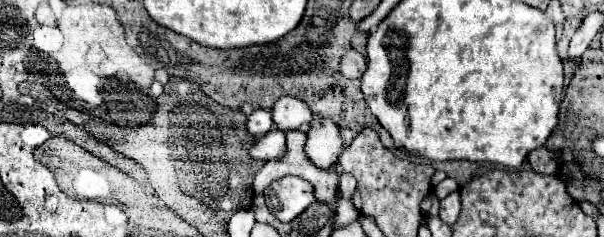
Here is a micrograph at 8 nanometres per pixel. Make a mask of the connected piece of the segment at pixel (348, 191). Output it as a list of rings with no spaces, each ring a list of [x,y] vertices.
[[[342,173],[342,177],[340,177],[340,189],[342,189],[342,197],[344,199],[352,199],[354,195],[354,189],[356,189],[356,181],[352,179],[352,175],[348,175],[348,173]]]

